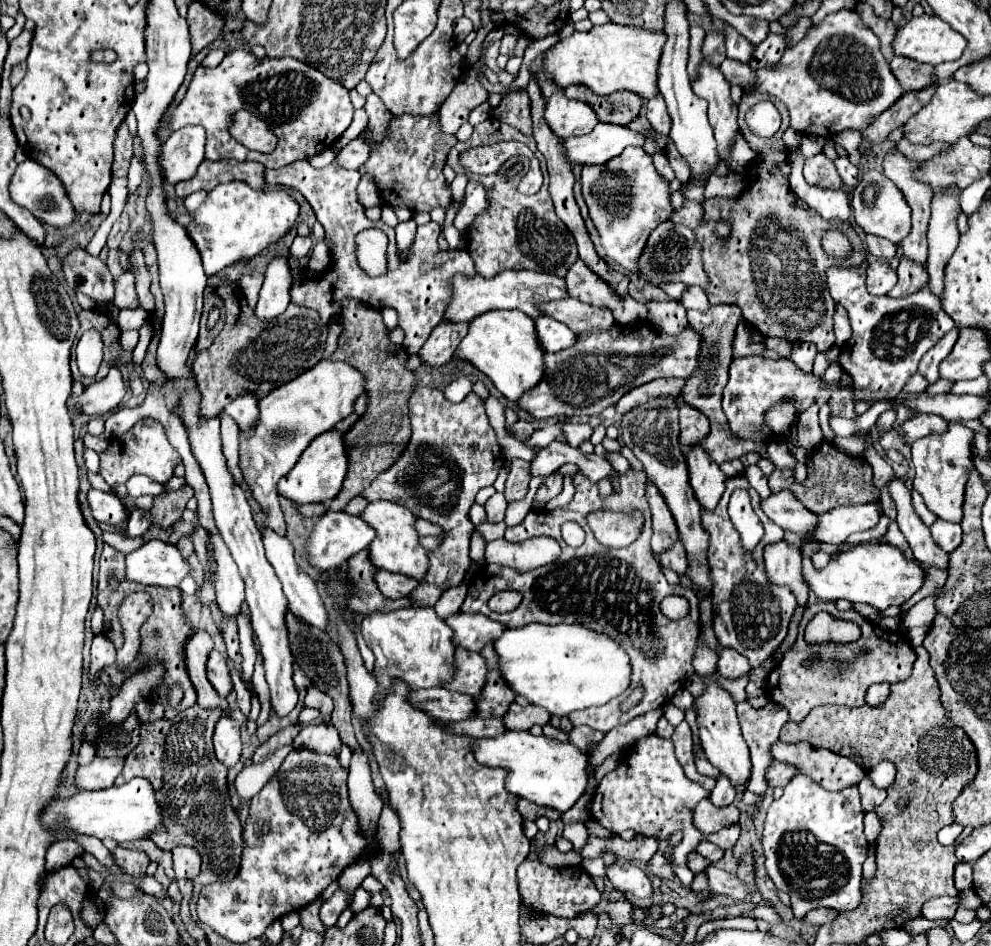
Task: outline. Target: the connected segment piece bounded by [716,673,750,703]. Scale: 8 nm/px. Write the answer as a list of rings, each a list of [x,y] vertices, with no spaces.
[[[716,673],[716,678],[720,686],[731,694],[734,702],[738,703],[747,698],[745,687],[748,683],[749,675],[750,673],[735,679],[733,682],[730,679],[724,679],[719,673]]]

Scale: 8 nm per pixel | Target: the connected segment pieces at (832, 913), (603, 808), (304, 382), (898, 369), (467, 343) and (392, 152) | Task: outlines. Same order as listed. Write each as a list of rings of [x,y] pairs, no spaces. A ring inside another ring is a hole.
[[[814,909],[812,913],[808,913],[806,917],[804,917],[804,921],[810,925],[824,925],[824,923],[830,923],[830,921],[834,921],[836,919],[836,915],[838,915],[838,911],[836,909]]]
[[[652,733],[636,741],[636,757],[630,757],[630,755],[622,757],[618,767],[602,777],[596,789],[596,795],[592,799],[592,817],[598,819],[608,831],[614,831],[614,833],[632,829],[640,835],[654,837],[658,841],[658,851],[662,855],[670,853],[670,859],[674,865],[688,867],[688,855],[696,851],[700,841],[709,841],[726,851],[736,845],[740,835],[738,823],[728,825],[710,835],[704,835],[692,823],[694,807],[708,797],[710,793],[704,787],[700,787],[698,783],[690,781],[684,775],[682,765],[674,757],[672,741]],[[678,831],[682,833],[682,841],[672,847],[670,837]]]
[[[322,359],[320,365],[314,365],[312,369],[308,369],[308,373],[296,377],[296,381],[290,381],[288,385],[282,385],[260,399],[260,419],[256,425],[256,435],[252,439],[240,439],[240,469],[244,473],[244,483],[250,489],[252,497],[260,501],[260,505],[270,513],[266,519],[268,527],[272,527],[278,535],[286,535],[284,517],[278,505],[278,491],[276,491],[278,479],[296,465],[298,457],[316,435],[334,429],[336,423],[354,413],[354,403],[362,393],[364,393],[364,375],[358,369],[354,369],[344,361]]]
[[[862,261],[858,267],[828,267],[826,269],[826,285],[832,299],[848,309],[852,323],[852,339],[842,345],[840,365],[852,377],[852,385],[872,393],[876,397],[884,397],[884,393],[892,399],[904,389],[904,381],[916,373],[916,365],[924,357],[928,349],[932,349],[948,331],[956,327],[956,323],[944,313],[940,299],[930,291],[926,283],[922,289],[908,297],[874,297],[866,291],[866,267],[868,261]]]
[[[490,311],[470,321],[468,335],[458,345],[454,357],[476,365],[510,401],[518,401],[520,393],[534,389],[540,377],[544,377],[544,349],[536,337],[534,321],[520,311]]]
[[[440,111],[432,113],[432,117],[420,115],[400,115],[392,117],[388,129],[380,143],[372,139],[370,129],[360,133],[368,145],[372,145],[372,153],[368,161],[358,169],[362,175],[372,175],[380,197],[390,207],[406,207],[412,213],[430,211],[434,207],[446,207],[450,203],[450,189],[446,187],[442,167],[446,165],[446,155],[452,145],[456,145],[456,135],[446,135],[440,127]]]

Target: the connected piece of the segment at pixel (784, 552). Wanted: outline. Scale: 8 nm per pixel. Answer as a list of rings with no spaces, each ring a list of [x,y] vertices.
[[[786,541],[768,545],[764,551],[768,581],[772,581],[774,585],[784,585],[792,589],[798,603],[804,605],[808,599],[808,585],[804,585],[800,561],[802,561],[800,549],[788,545]]]

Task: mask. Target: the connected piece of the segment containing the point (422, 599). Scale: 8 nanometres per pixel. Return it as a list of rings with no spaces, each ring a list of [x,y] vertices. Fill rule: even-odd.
[[[416,387],[410,397],[412,437],[402,457],[362,493],[368,501],[396,501],[412,509],[416,517],[438,523],[446,529],[442,545],[430,551],[430,571],[418,589],[406,599],[414,607],[434,607],[444,591],[462,583],[470,565],[468,543],[474,525],[468,517],[476,493],[496,481],[498,469],[504,465],[502,447],[496,441],[496,431],[484,409],[484,401],[470,393],[462,403],[450,403],[440,389]],[[446,447],[452,461],[446,461]]]

